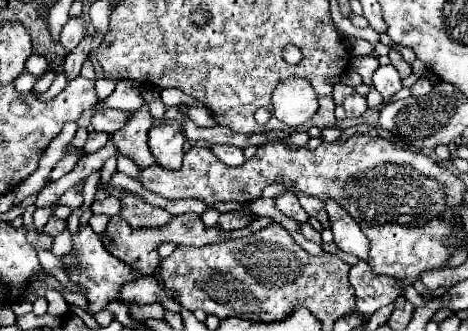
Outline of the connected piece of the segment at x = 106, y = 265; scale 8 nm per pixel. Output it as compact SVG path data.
M81 226L81 228L79 228L79 234L73 236L73 252L77 254L79 266L69 272L69 278L71 278L75 284L79 284L79 286L85 288L85 292L87 292L87 302L89 302L89 312L91 312L91 314L103 310L107 302L117 300L117 294L119 294L121 284L139 278L139 276L135 276L135 272L131 272L131 268L127 268L123 262L119 262L115 256L111 256L111 254L103 248L103 242L99 240L99 234L95 234L95 232L91 230L91 226Z

